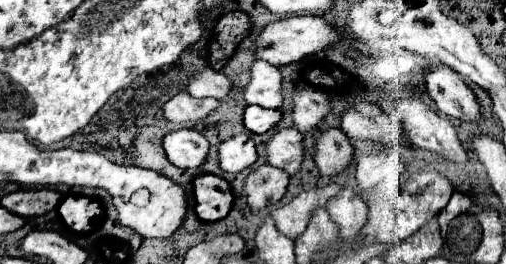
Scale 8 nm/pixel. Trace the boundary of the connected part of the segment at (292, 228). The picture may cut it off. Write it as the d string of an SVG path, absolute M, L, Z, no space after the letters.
M329 184L323 188L313 188L307 192L301 192L291 204L273 210L273 220L275 226L281 230L281 234L285 234L291 240L297 240L303 230L307 228L313 212L317 208L325 208L325 204L331 200L331 196L335 198L339 192L337 184Z

